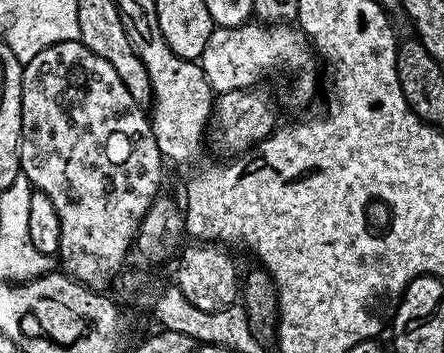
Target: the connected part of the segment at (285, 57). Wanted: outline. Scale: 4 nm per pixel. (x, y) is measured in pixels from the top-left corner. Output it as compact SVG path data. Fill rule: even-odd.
M247 23L235 29L215 28L200 58L204 75L215 94L257 86L265 73L291 73L294 82L290 93L298 101L310 101L314 97L314 88L318 85L314 61L316 57L309 40L290 23Z

